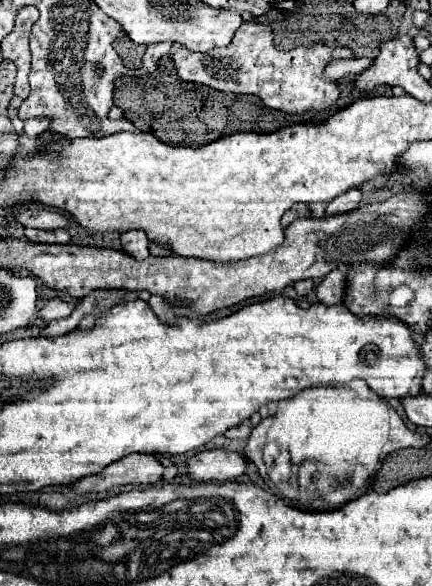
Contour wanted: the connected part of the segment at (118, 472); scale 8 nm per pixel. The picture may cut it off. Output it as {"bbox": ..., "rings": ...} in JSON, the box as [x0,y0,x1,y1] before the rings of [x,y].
{"bbox":[70,455,164,493],"rings":[[[128,455],[102,473],[84,477],[70,485],[72,493],[102,493],[120,485],[154,485],[162,479],[164,465],[154,455]]]}

